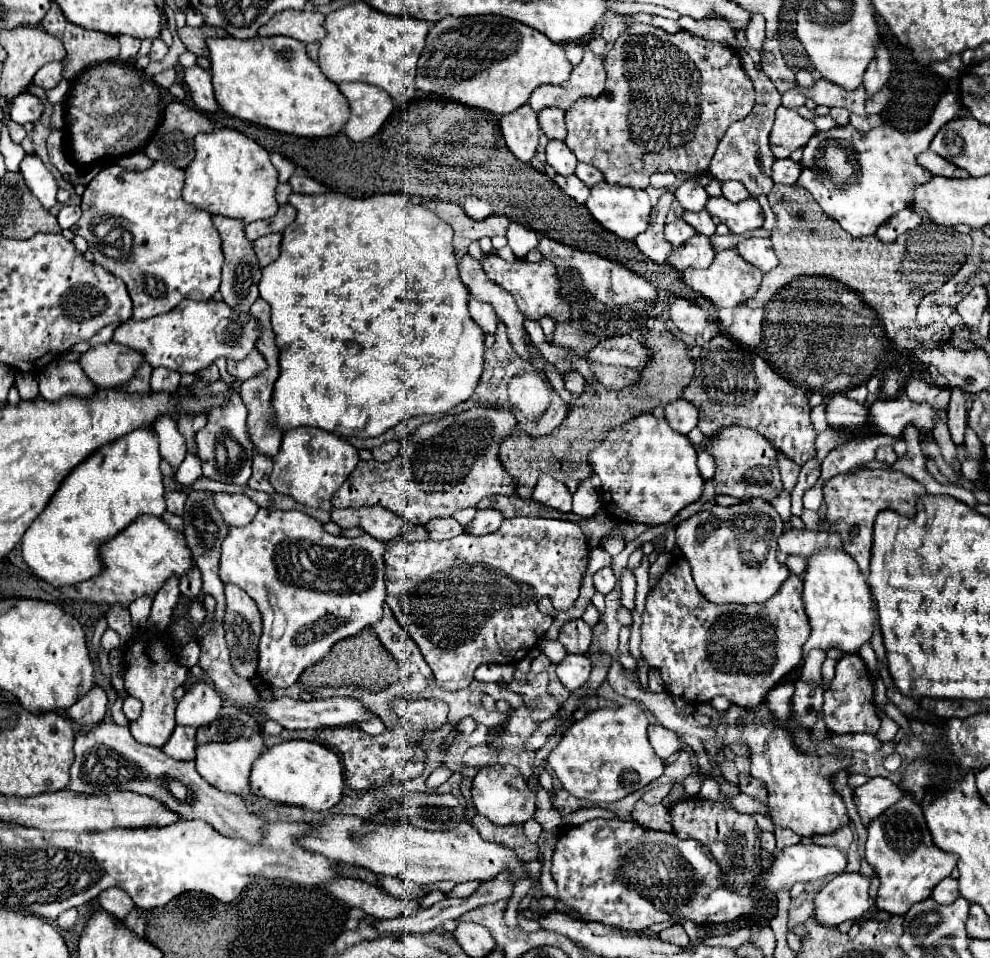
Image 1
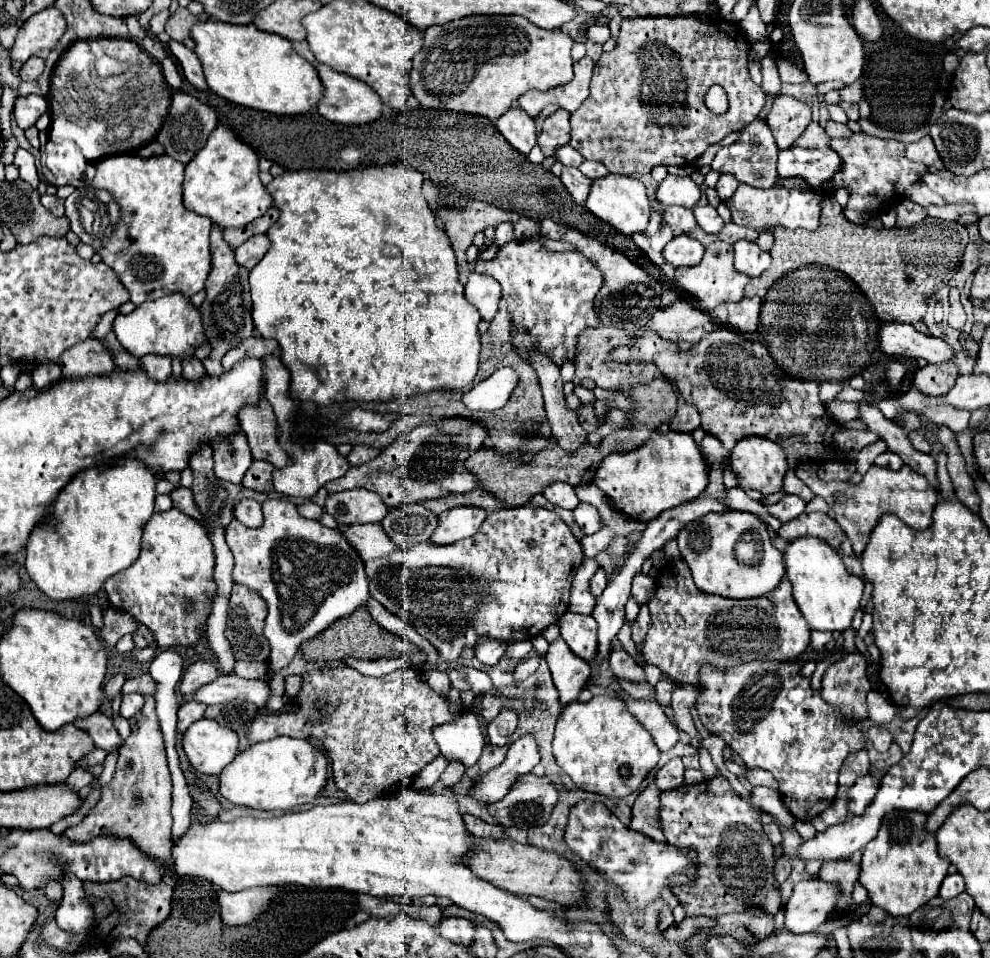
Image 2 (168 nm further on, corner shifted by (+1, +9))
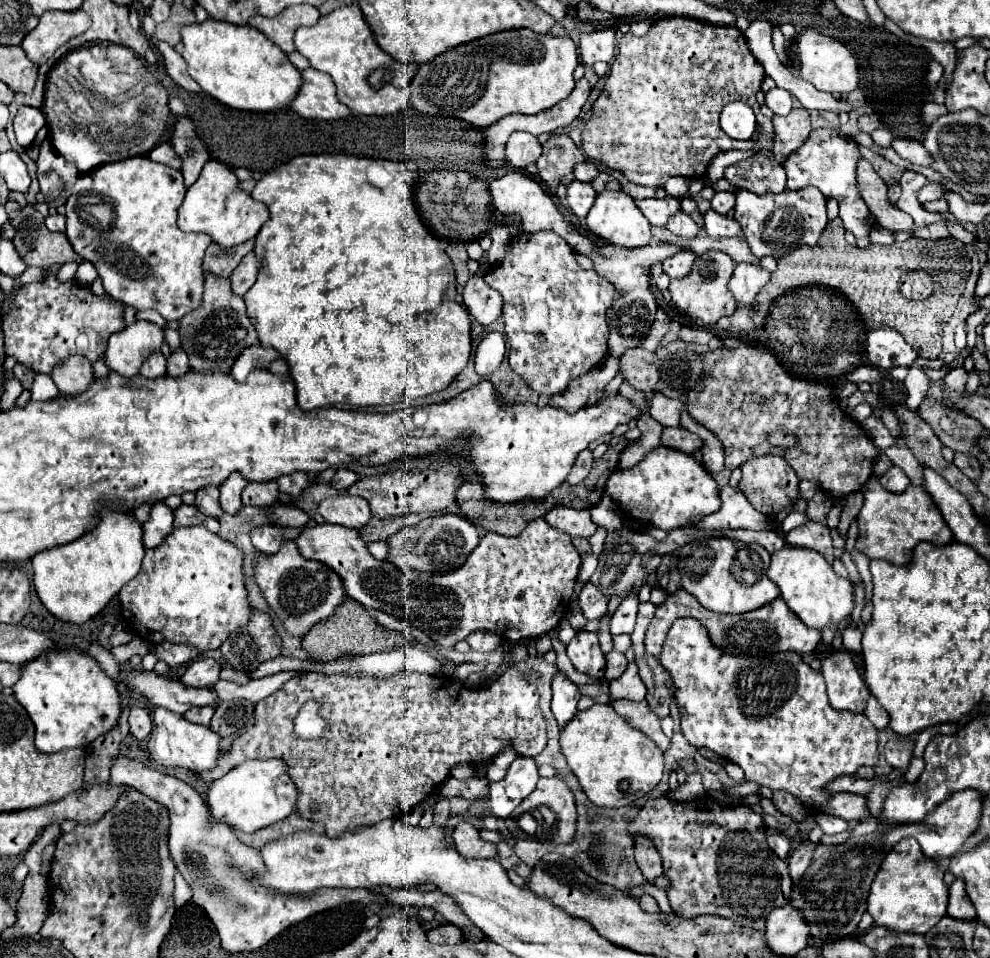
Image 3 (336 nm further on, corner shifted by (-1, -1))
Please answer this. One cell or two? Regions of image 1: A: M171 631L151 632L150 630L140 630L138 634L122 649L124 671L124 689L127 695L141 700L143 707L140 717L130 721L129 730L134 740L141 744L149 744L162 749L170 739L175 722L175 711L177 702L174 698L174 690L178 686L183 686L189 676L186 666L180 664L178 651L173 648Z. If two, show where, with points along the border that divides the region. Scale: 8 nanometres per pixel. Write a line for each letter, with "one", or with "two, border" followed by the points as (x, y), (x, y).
A: one

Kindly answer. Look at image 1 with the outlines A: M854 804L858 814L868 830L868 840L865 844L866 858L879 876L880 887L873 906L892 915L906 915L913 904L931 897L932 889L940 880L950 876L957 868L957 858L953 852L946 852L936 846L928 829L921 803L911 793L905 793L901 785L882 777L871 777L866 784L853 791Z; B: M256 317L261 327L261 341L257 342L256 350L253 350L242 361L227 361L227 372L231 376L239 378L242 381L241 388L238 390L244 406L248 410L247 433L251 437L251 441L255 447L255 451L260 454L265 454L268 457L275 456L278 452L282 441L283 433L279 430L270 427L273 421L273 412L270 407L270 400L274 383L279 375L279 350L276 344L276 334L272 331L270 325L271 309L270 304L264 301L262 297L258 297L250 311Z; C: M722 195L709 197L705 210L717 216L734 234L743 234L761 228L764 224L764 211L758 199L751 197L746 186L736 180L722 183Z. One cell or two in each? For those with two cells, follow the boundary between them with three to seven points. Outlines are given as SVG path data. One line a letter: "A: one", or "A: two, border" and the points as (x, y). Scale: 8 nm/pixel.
A: two, border (906, 795), (882, 811), (866, 826)
B: two, border (257, 349), (263, 357), (266, 366), (261, 372), (242, 381)
C: two, border (722, 195), (733, 202), (751, 197)

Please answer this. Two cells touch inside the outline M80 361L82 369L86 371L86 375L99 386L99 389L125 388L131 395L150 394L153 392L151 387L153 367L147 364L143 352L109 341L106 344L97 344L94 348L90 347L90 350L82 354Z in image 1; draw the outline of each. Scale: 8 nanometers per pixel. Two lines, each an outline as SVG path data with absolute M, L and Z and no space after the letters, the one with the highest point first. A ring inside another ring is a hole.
M109 341L84 352L81 366L99 389L121 388L135 378L145 364L143 352Z
M145 364L140 367L135 378L124 387L129 394L150 394L153 392L151 387L151 373L153 367L150 364Z

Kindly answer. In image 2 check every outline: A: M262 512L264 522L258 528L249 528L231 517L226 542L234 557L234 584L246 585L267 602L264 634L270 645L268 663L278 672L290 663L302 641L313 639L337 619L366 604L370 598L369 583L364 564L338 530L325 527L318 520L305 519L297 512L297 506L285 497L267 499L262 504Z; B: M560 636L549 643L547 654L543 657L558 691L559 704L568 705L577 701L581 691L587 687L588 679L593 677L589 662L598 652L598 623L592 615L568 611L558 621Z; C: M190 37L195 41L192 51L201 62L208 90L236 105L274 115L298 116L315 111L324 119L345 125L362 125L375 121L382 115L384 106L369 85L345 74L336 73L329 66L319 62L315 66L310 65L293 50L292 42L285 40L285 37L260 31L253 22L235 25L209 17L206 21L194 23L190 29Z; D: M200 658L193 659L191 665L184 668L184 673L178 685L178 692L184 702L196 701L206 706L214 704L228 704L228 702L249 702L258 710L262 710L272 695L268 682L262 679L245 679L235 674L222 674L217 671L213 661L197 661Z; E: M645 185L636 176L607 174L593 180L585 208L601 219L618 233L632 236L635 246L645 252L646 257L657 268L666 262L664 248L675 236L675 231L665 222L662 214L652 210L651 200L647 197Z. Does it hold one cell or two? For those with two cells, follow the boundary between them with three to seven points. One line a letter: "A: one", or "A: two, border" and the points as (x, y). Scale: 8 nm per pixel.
A: one
B: two, border (560, 635), (564, 643), (573, 652), (588, 662)
C: two, border (314, 66), (317, 78), (321, 83), (321, 95), (314, 103), (315, 110)
D: two, border (219, 675), (206, 684), (202, 684), (192, 694), (194, 699)
E: two, border (652, 210), (649, 213), (646, 227), (641, 232), (636, 232), (632, 236)

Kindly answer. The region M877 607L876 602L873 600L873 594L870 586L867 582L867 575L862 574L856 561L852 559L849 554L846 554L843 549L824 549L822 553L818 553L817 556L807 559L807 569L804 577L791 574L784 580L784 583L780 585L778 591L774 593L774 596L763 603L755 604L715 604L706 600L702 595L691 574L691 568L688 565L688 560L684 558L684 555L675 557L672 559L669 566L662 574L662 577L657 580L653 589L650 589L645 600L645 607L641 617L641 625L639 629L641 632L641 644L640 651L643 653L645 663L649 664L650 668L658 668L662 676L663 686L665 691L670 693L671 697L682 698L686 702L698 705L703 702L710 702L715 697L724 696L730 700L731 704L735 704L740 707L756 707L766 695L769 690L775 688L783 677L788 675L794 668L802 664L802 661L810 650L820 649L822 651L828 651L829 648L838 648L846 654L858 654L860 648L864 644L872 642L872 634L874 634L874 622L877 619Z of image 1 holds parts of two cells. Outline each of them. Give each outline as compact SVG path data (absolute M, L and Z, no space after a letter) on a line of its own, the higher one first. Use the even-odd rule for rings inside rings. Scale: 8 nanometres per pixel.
M824 549L807 559L804 581L804 609L811 626L811 634L803 647L803 657L810 650L838 648L846 654L858 654L864 644L872 642L877 617L876 602L856 561L843 549Z
M684 555L672 559L669 566L650 589L641 617L640 651L650 668L658 668L665 691L671 697L682 698L698 705L724 696L731 704L756 707L769 690L775 688L783 677L802 664L803 647L811 634L811 626L804 609L803 577L791 574L780 585L774 596L763 603L715 604L702 595L691 574Z

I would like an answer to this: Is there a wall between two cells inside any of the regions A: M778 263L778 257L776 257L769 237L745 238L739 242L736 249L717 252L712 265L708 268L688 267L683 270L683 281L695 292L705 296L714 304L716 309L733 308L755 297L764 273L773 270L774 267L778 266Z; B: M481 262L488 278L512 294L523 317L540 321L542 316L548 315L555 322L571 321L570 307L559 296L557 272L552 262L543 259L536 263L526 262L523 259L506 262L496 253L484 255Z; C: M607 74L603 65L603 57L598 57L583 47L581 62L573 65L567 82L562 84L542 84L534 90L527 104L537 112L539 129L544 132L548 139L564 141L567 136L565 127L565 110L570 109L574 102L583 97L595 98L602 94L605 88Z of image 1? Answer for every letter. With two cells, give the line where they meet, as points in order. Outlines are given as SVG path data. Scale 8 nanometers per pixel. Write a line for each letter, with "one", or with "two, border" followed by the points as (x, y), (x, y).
A: two, border (734, 249), (748, 261), (763, 273)
B: one
C: two, border (564, 111), (561, 108), (549, 106), (540, 109), (537, 113)

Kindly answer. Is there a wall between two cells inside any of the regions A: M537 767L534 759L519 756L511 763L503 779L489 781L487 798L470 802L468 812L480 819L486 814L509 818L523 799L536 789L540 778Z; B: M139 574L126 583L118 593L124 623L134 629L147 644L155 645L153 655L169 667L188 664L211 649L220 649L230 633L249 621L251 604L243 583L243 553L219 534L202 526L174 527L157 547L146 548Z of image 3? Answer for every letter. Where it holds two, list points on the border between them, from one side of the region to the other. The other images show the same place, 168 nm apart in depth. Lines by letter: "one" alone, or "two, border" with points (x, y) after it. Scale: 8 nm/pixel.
A: one
B: two, border (155, 645), (163, 640), (189, 644), (200, 653)

